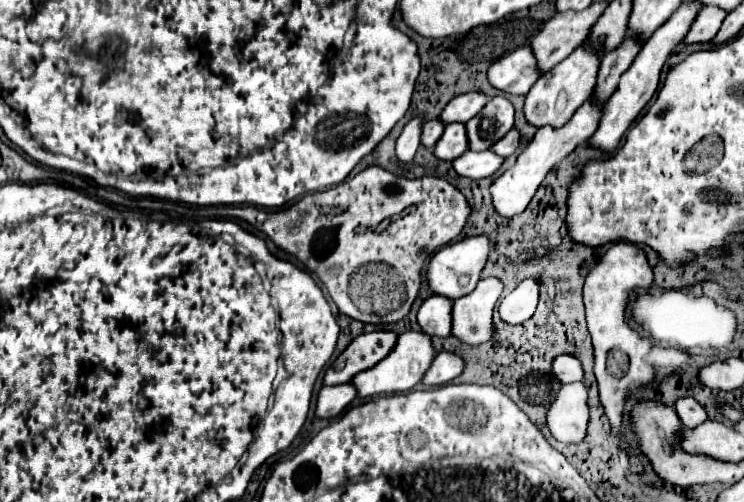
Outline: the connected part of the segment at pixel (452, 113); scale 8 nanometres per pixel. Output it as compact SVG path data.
M468 92L468 94L460 94L456 98L452 98L446 108L440 114L440 120L444 124L450 122L468 122L470 118L474 118L486 104L488 104L488 96L482 92Z

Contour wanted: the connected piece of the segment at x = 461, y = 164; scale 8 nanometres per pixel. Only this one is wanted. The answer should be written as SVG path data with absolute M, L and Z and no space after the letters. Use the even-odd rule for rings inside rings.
M468 150L468 154L462 154L460 158L452 160L454 170L460 176L466 176L466 178L472 178L472 180L492 176L502 166L502 162L504 162L504 158L498 156L498 154L492 154L490 150L486 150L486 152Z

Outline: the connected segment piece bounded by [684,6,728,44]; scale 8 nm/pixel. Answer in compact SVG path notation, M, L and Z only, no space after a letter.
M718 6L704 8L698 14L696 22L692 24L692 30L688 32L688 38L684 40L684 44L710 42L718 34L718 30L720 30L720 26L722 26L722 22L724 22L726 16L728 16L728 12L722 10L722 8L718 8Z

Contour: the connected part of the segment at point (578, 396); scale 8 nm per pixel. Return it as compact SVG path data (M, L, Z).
M582 382L564 384L548 410L548 428L558 442L580 444L586 438L588 390Z

